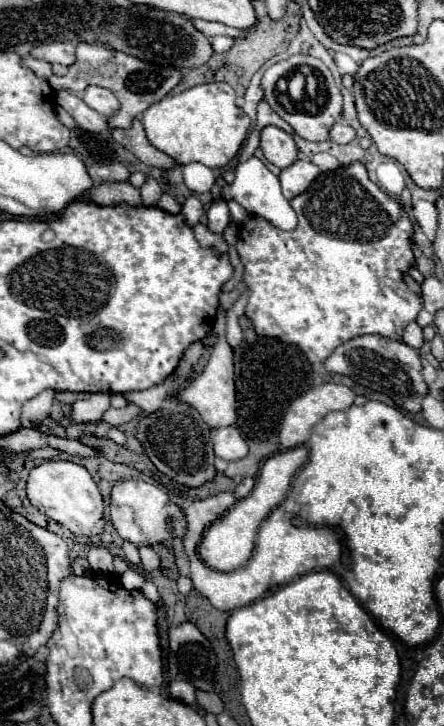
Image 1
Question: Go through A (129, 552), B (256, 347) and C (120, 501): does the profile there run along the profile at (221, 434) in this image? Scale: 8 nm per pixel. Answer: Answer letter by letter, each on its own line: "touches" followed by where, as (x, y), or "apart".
A: apart
B: touches (247, 446)
C: apart

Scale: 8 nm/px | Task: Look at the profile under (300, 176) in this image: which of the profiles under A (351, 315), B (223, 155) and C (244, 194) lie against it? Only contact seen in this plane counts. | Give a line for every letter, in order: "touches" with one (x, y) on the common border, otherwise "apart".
A: touches (307, 187)
B: apart
C: touches (281, 190)

